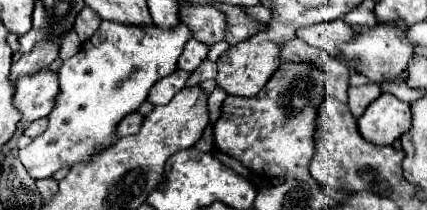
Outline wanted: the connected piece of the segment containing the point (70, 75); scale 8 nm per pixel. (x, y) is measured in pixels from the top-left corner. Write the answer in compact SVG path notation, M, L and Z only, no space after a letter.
M103 20L97 32L83 42L81 50L59 70L59 94L49 114L47 130L27 148L19 150L19 160L31 178L49 178L61 166L87 162L97 146L115 142L115 126L123 116L145 102L149 88L163 76L177 70L177 60L193 32L177 22L173 28L157 24L135 26Z

